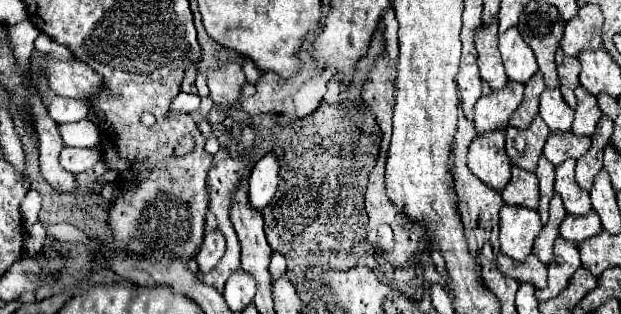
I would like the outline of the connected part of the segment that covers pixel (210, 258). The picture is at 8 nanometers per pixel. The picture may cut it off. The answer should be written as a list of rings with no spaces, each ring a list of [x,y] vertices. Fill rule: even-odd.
[[[218,229],[214,231],[206,231],[204,233],[204,241],[202,241],[202,247],[196,255],[196,261],[198,261],[198,267],[202,273],[208,273],[224,255],[224,249],[226,249],[226,243],[224,243],[224,237]]]

